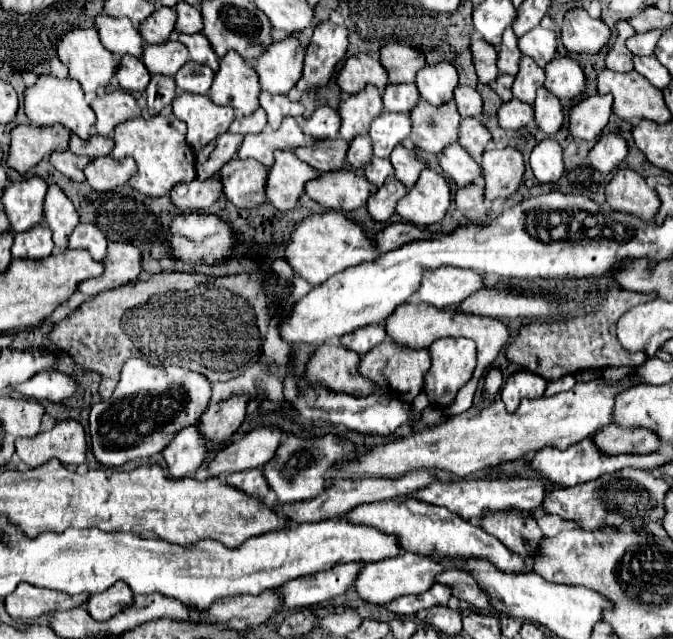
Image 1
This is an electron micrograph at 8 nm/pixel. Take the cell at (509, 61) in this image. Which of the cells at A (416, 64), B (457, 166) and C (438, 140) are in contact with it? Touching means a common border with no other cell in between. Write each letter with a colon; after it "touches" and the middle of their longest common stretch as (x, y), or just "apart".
A: apart
B: apart
C: apart

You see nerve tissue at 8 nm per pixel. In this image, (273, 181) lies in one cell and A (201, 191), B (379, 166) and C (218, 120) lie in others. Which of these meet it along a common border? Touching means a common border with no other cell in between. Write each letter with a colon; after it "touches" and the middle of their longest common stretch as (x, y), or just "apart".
A: apart
B: apart
C: apart

